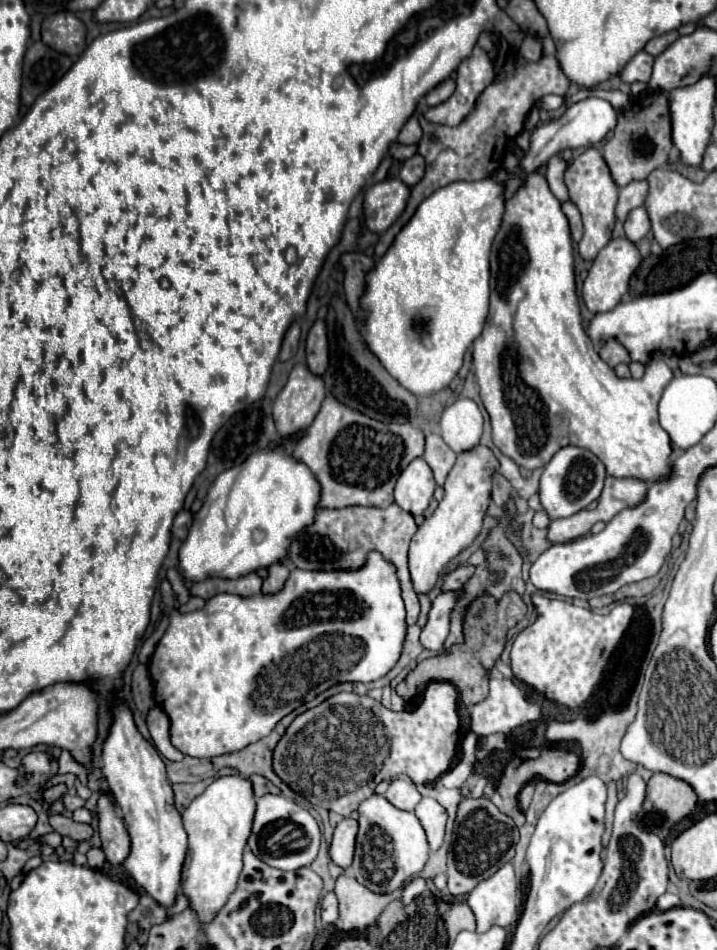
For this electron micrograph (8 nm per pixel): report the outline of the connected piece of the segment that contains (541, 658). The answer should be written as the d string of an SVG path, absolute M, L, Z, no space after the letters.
M549 591L534 594L533 603L537 607L539 617L533 625L529 625L525 631L521 631L517 635L517 639L513 641L511 671L513 671L515 679L519 679L521 683L543 693L547 699L551 699L559 705L577 709L589 700L595 687L601 681L613 649L617 647L619 639L623 637L625 629L629 627L629 621L633 615L633 606L626 601L615 601L603 608L591 607L587 599L563 597L563 595L555 595Z

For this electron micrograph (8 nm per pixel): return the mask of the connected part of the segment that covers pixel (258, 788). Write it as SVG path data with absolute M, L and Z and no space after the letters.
M253 775L253 777L249 777L249 779L251 779L251 783L253 783L255 797L263 797L263 795L267 795L267 793L273 793L273 787L269 785L269 781L267 781L265 777Z

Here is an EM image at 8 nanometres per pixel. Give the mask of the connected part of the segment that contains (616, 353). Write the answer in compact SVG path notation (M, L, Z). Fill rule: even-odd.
M609 339L609 341L601 347L599 355L601 355L601 359L603 359L609 367L615 367L615 365L619 365L619 363L631 363L631 357L629 357L627 349L625 349L619 341L615 341L615 339Z

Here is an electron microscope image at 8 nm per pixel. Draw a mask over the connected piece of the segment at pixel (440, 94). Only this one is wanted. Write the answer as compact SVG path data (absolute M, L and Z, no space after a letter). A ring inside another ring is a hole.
M447 79L447 81L443 81L439 87L435 87L431 93L425 95L425 103L427 103L429 107L439 105L441 101L447 101L447 99L453 95L453 91L455 91L455 81L453 81L453 79Z

